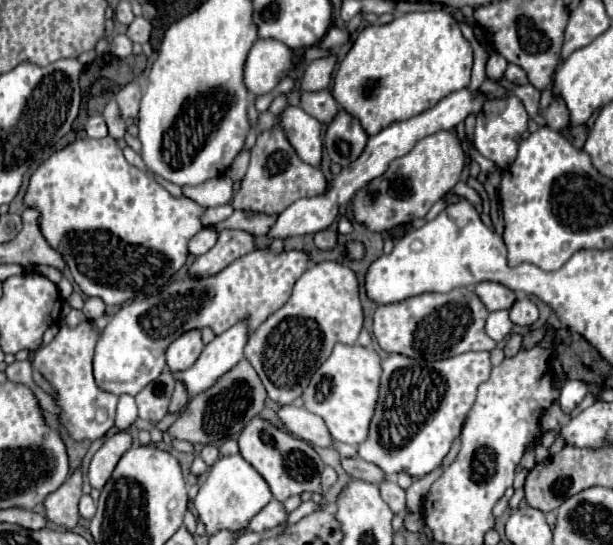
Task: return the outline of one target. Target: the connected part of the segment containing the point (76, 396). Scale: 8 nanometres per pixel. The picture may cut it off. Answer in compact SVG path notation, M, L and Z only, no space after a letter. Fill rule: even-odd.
M82 321L76 327L62 325L58 335L48 345L42 345L40 349L36 349L32 357L32 365L56 389L58 405L62 409L60 421L66 425L66 429L76 441L80 439L96 441L104 437L108 429L114 427L118 397L110 395L108 391L102 391L96 385L94 373L92 373L92 357L94 357L94 347L96 347L98 337L100 333L94 329L92 321Z

